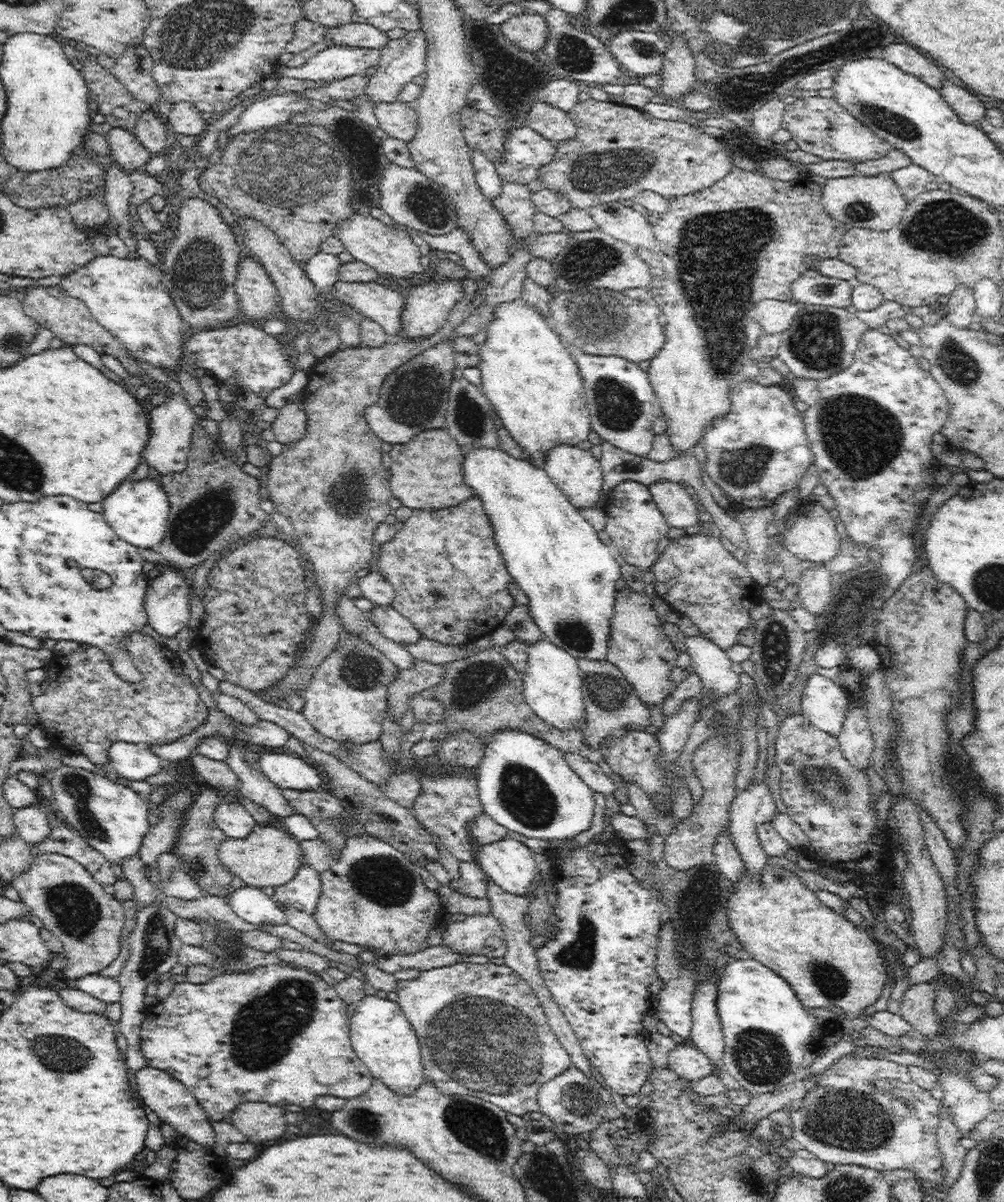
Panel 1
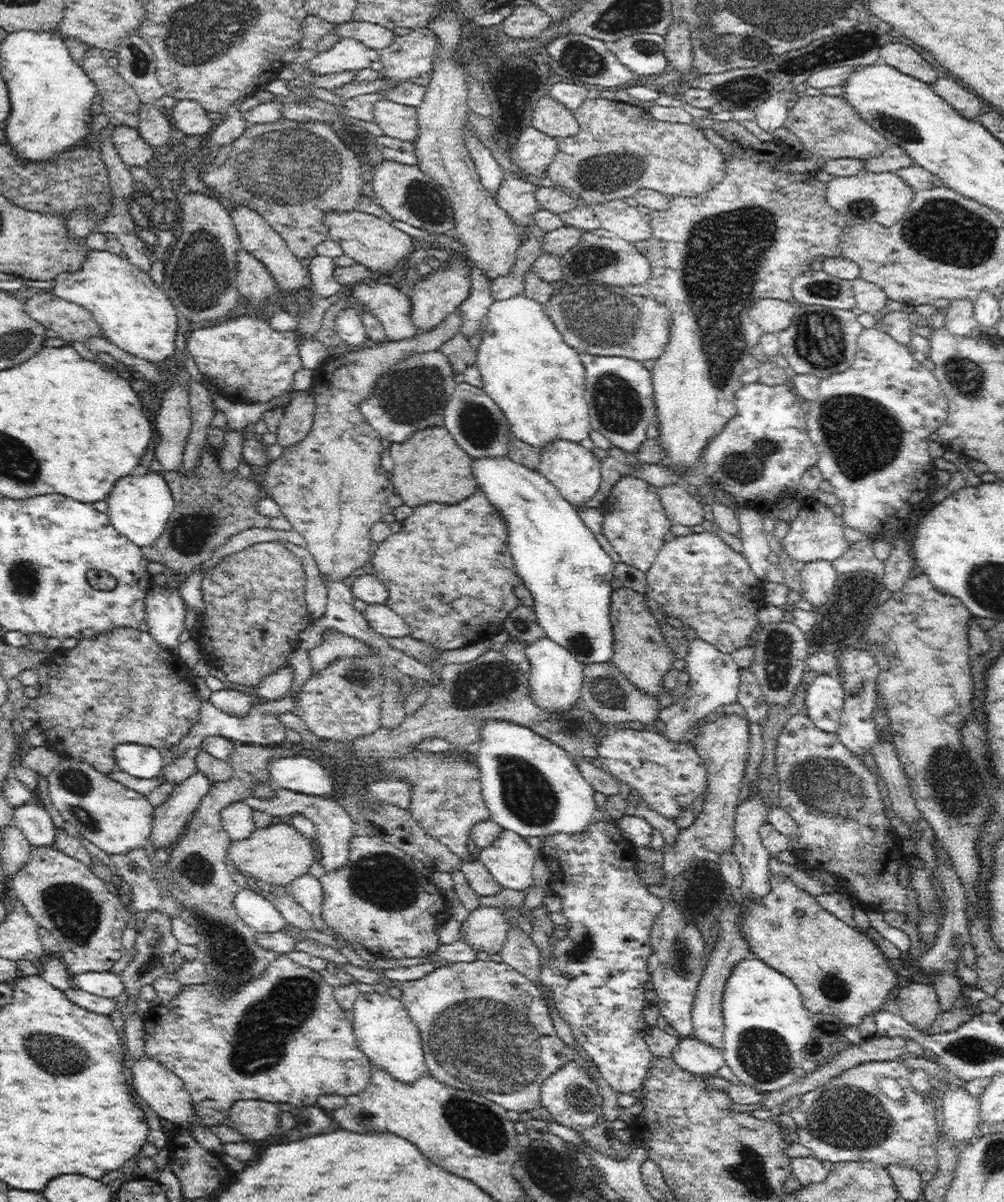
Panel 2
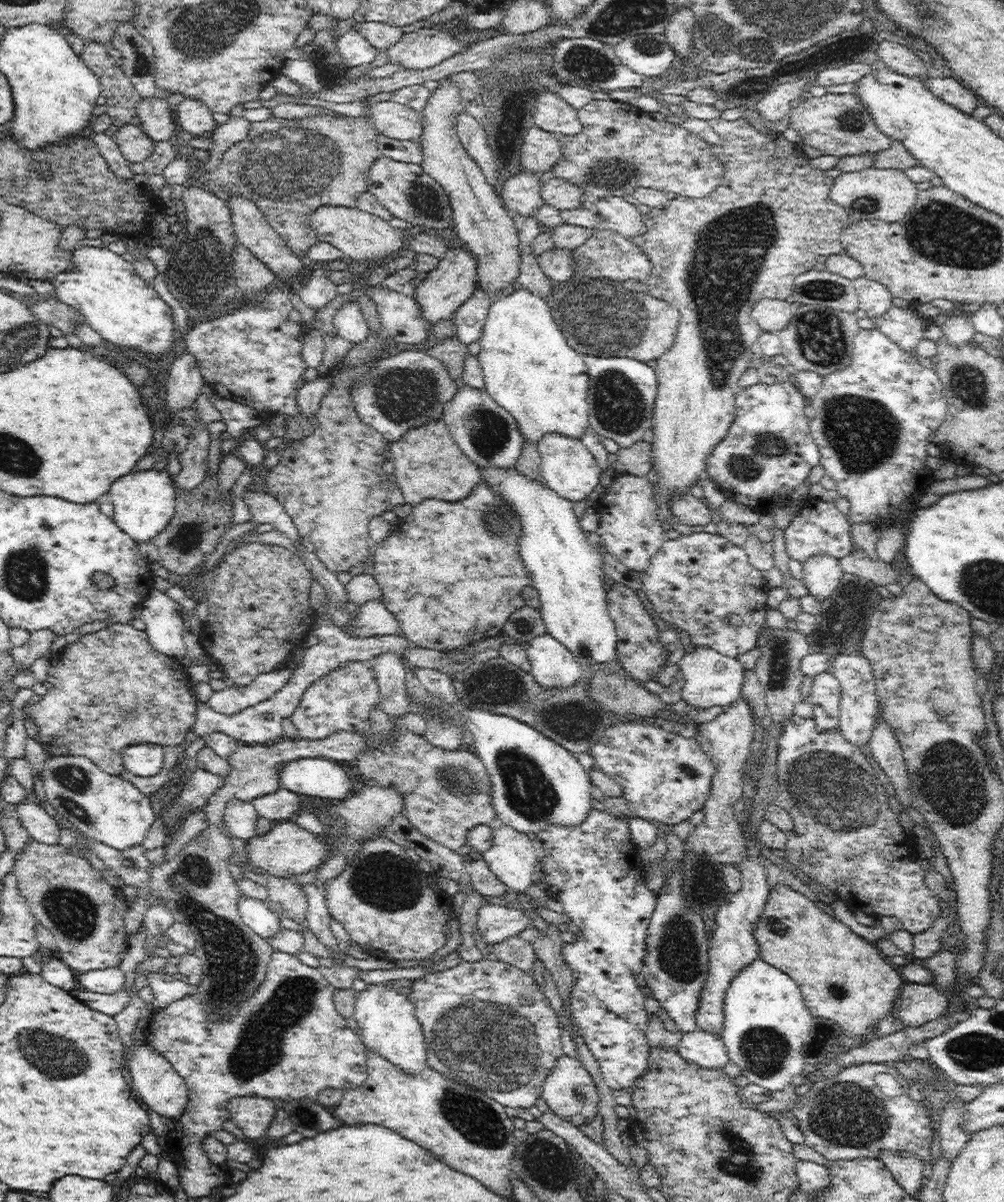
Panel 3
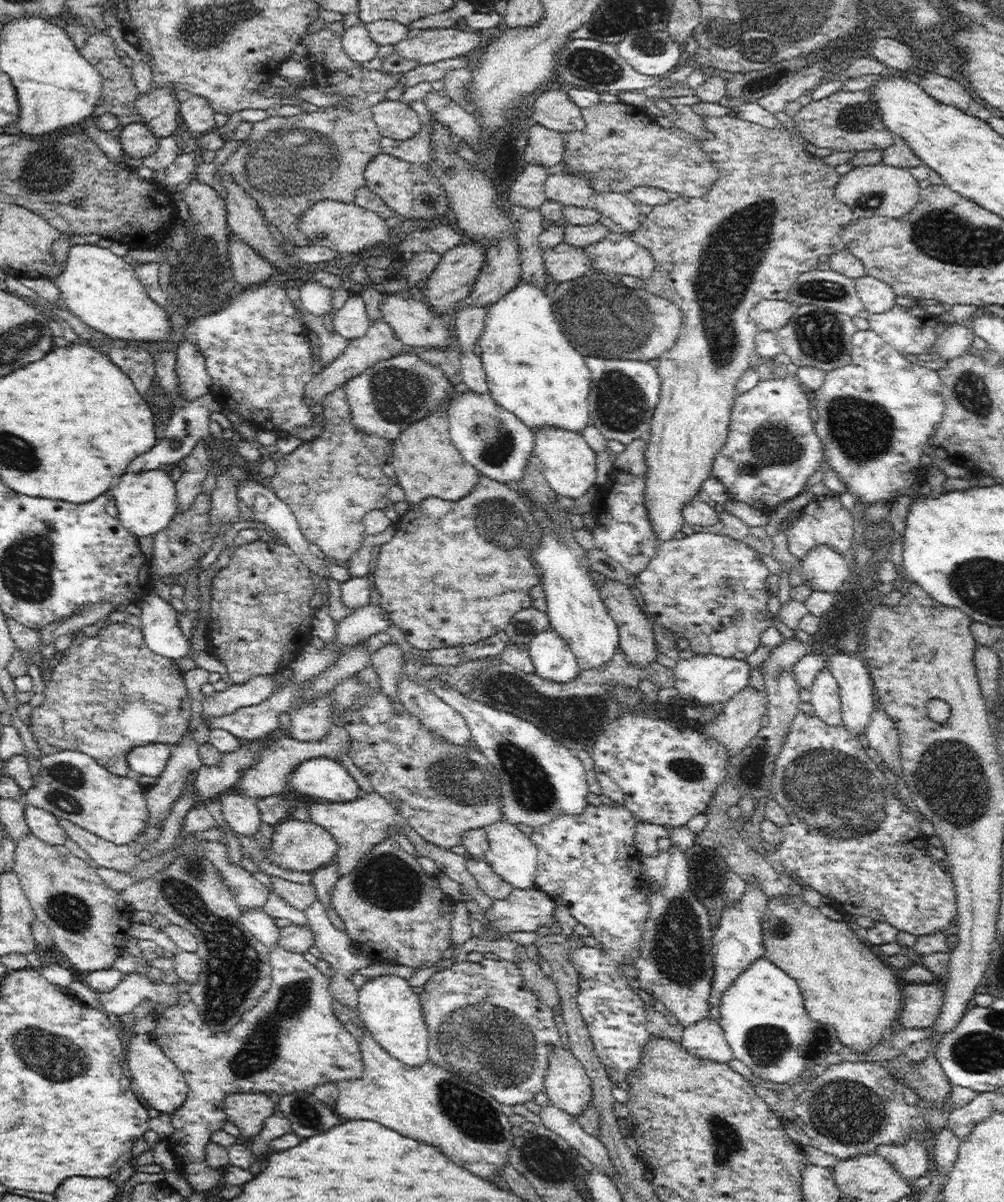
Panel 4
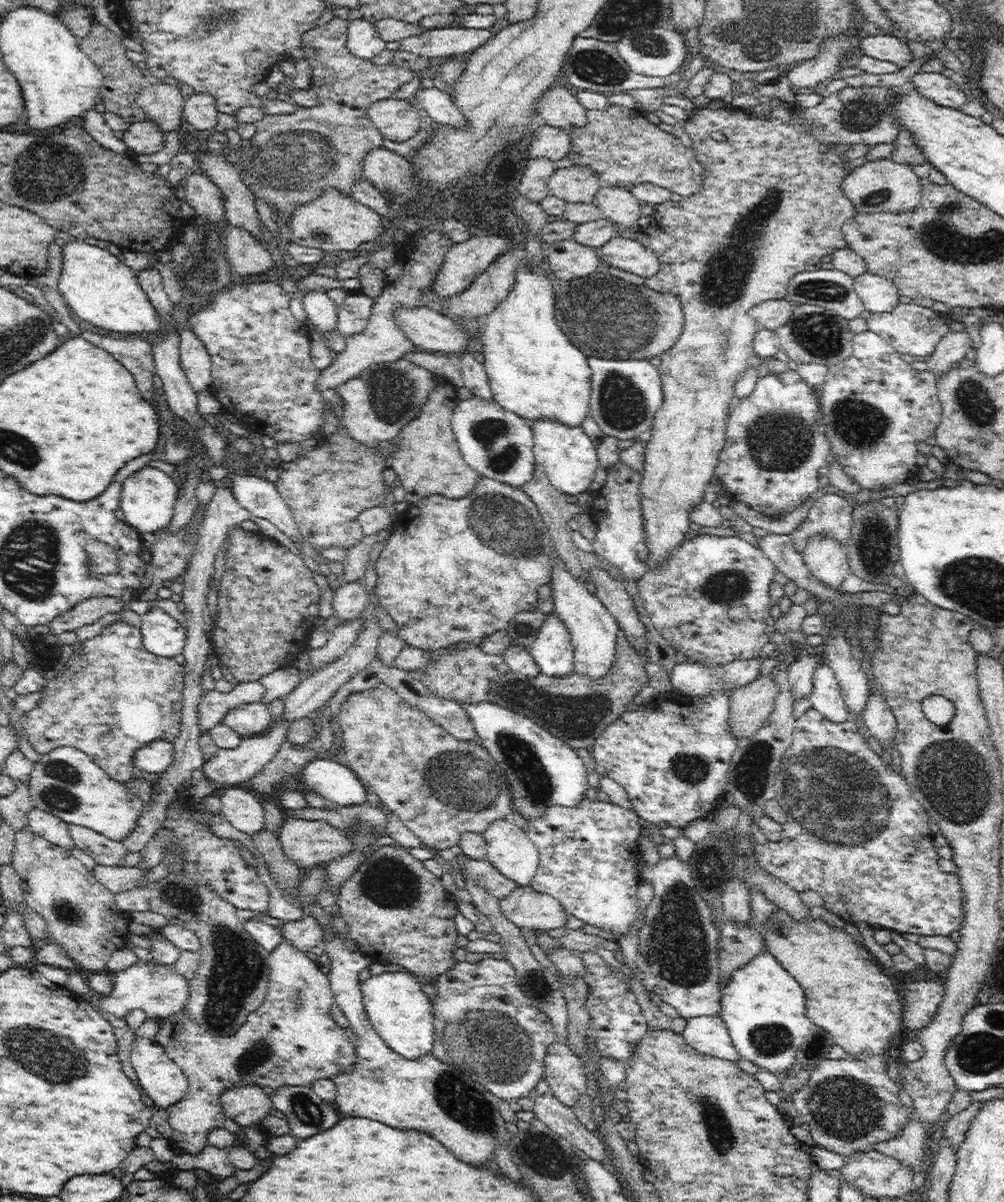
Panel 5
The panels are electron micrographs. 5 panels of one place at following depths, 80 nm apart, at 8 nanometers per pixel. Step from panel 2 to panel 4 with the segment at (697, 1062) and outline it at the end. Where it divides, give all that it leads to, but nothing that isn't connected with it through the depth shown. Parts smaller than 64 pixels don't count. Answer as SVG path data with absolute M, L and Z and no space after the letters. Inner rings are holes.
M708 1017L685 1028L680 1043L688 1053L699 1059L710 1059L724 1064L733 1059L732 1049L726 1042L720 1022Z

